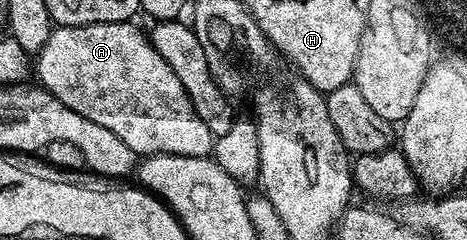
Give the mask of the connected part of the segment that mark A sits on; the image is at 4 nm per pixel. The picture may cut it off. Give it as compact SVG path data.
M100 23L81 27L59 27L50 33L50 41L38 53L40 60L35 60L34 71L40 79L39 86L48 91L62 105L74 109L86 121L94 121L94 125L102 125L102 129L110 129L114 137L118 137L136 151L137 156L181 155L182 157L208 157L214 151L214 136L206 129L202 117L194 113L194 105L190 105L190 97L186 97L186 89L182 89L182 81L174 74L174 69L162 61L158 49L154 49L151 38L135 27L136 23Z

